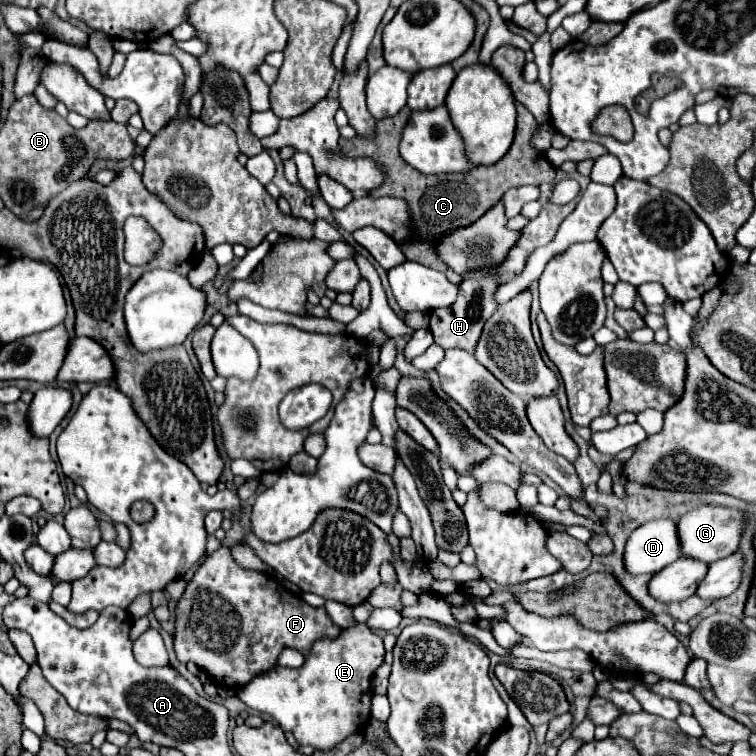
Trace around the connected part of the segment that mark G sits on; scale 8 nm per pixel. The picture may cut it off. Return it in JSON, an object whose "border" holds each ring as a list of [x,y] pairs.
{"border":[[[700,506],[678,520],[678,532],[680,532],[680,544],[682,544],[682,556],[692,556],[698,560],[704,560],[708,564],[720,560],[722,556],[730,556],[738,550],[742,532],[744,532],[744,514],[736,508],[728,506]]]}

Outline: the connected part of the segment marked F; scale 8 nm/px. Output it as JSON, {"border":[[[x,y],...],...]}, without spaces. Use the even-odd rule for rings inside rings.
{"border":[[[220,546],[214,554],[210,554],[186,584],[186,590],[176,604],[174,624],[174,650],[178,660],[184,664],[194,662],[212,678],[212,682],[216,682],[216,686],[228,690],[242,688],[254,676],[272,670],[284,648],[294,648],[306,656],[316,640],[338,638],[340,634],[336,624],[328,620],[324,608],[312,608],[300,596],[288,592],[280,580],[266,576],[264,572],[238,566],[226,546]]]}

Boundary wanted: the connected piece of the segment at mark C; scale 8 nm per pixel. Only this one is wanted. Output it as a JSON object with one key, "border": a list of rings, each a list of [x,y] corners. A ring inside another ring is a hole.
{"border":[[[518,104],[516,108],[518,108],[516,138],[514,138],[508,154],[502,160],[498,160],[496,164],[478,166],[476,170],[472,170],[464,176],[424,176],[424,174],[416,172],[412,166],[404,164],[404,160],[400,160],[398,142],[400,142],[402,126],[408,122],[408,116],[410,116],[408,106],[404,106],[392,118],[376,120],[374,138],[356,136],[352,140],[340,140],[340,148],[344,150],[346,156],[350,156],[350,158],[370,156],[372,160],[376,160],[376,162],[380,162],[388,168],[384,184],[378,190],[370,192],[372,198],[396,196],[396,198],[404,198],[408,202],[410,212],[412,212],[412,220],[414,220],[414,230],[416,230],[416,240],[406,242],[402,246],[402,252],[408,260],[434,268],[434,242],[432,240],[436,236],[440,236],[448,230],[468,226],[468,224],[476,222],[476,218],[480,218],[486,210],[490,210],[504,196],[504,192],[512,186],[524,186],[524,184],[540,186],[542,182],[554,182],[554,176],[556,176],[554,166],[546,160],[546,156],[542,152],[538,152],[530,144],[532,136],[540,128],[538,122],[534,120],[534,116],[524,106]]]}

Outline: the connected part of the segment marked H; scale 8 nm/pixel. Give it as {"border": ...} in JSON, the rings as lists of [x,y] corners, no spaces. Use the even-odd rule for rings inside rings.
{"border":[[[472,272],[466,274],[460,282],[460,296],[458,300],[448,308],[438,308],[430,312],[430,332],[434,336],[434,342],[442,348],[464,348],[468,352],[474,352],[476,340],[480,338],[484,322],[494,314],[496,302],[492,300],[498,282],[496,272]]]}

